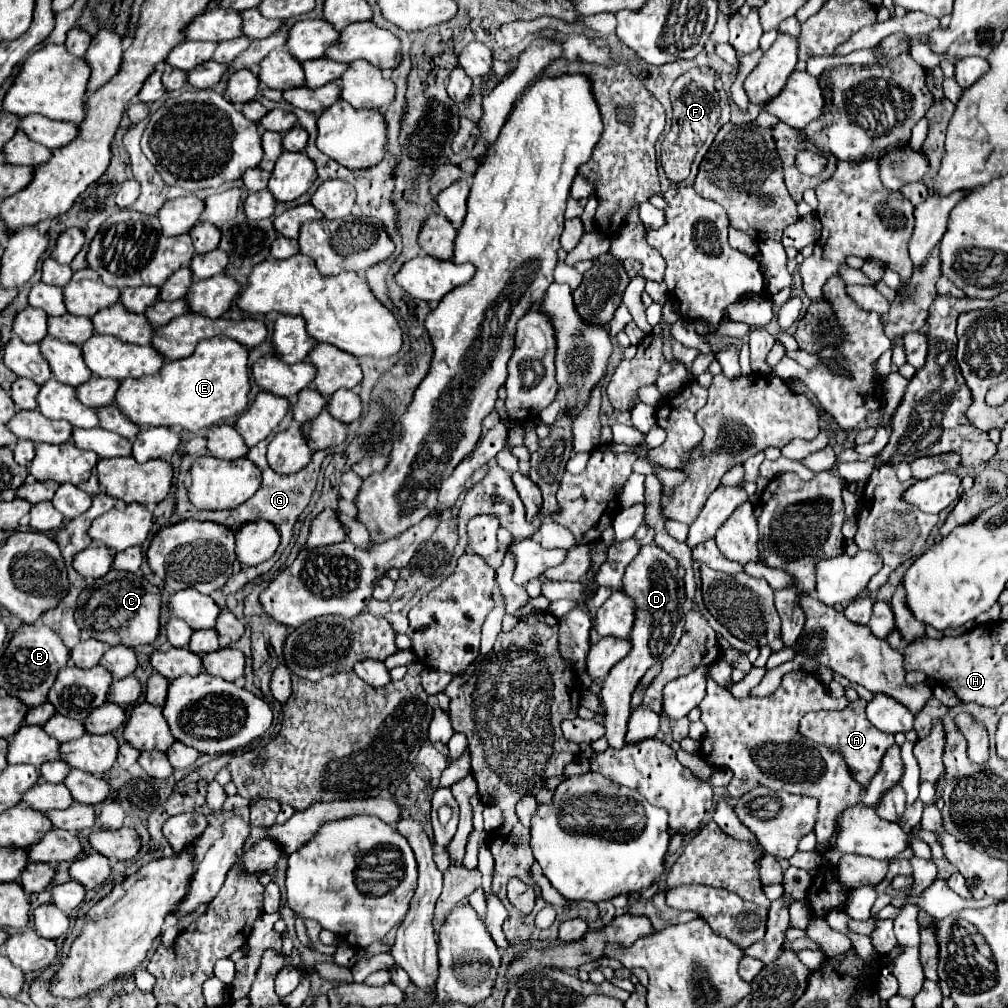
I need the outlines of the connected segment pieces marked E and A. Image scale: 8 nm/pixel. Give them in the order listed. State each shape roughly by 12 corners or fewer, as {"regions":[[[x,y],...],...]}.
{"regions":[[[200,342],[158,374],[122,380],[142,428],[198,432],[248,406],[248,350]],[[858,698],[840,712],[808,712],[800,736],[834,750],[868,786],[894,736]]]}

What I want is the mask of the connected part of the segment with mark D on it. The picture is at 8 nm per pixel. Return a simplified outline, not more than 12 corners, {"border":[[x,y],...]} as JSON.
{"border":[[642,546],[624,586],[630,654],[602,682],[608,748],[624,746],[630,698],[684,628],[678,562]]}

